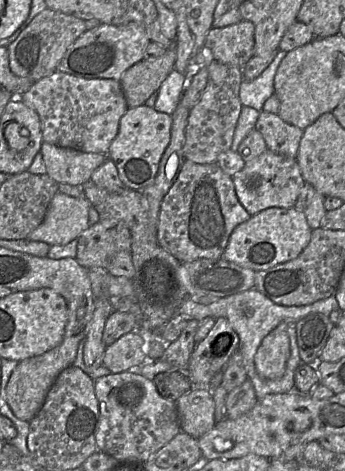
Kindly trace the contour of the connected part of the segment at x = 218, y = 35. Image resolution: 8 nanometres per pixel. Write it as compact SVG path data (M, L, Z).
M241 20L230 26L211 28L206 36L205 50L209 60L243 69L253 56L254 41L254 24Z

